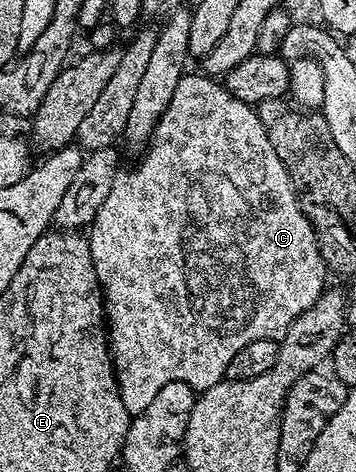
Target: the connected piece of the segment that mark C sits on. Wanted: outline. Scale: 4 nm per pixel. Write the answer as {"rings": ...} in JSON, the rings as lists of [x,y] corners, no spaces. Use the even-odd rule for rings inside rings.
{"rings":[[[203,73],[191,74],[184,74],[183,79],[177,81],[173,101],[169,101],[169,109],[165,109],[157,121],[150,144],[142,152],[143,160],[132,171],[120,170],[113,181],[112,192],[100,209],[97,225],[89,231],[93,265],[99,285],[103,288],[105,322],[109,332],[111,361],[115,365],[115,379],[119,383],[121,401],[125,401],[125,409],[133,417],[140,415],[153,402],[153,397],[157,397],[157,393],[173,381],[189,385],[196,393],[222,383],[229,369],[229,361],[233,361],[233,356],[240,349],[245,349],[249,341],[282,339],[289,325],[293,325],[293,321],[297,321],[297,317],[301,317],[301,313],[305,313],[305,309],[309,309],[309,305],[313,305],[328,286],[329,272],[323,263],[315,230],[301,209],[287,166],[281,157],[277,157],[265,133],[265,125],[261,125],[258,110],[252,104],[233,97],[222,82]]]}

